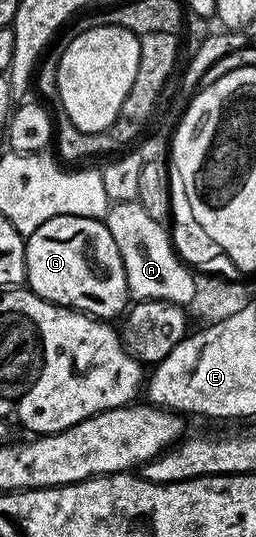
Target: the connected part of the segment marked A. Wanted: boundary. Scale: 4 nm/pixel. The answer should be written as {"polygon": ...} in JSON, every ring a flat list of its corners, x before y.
{"polygon":[[137,201,111,203,102,221,110,228,110,236,114,236,118,252,122,252,128,293,133,299,162,300,183,307,192,303,197,275,177,254,176,247,172,245,172,235,166,229,165,223,153,220,146,213,146,208,142,208,142,204]]}

